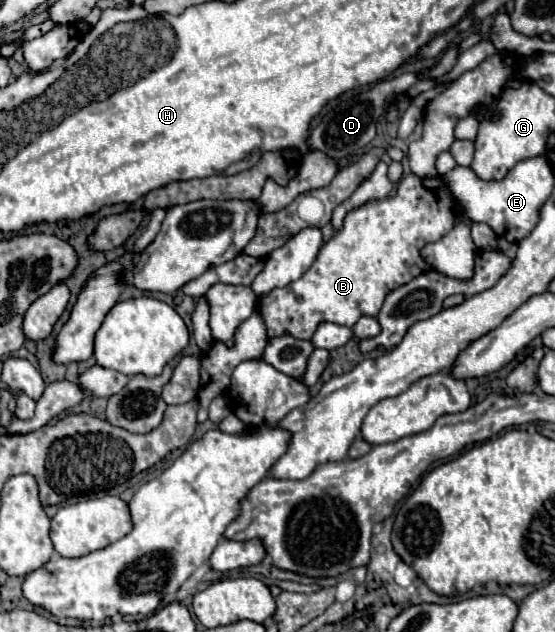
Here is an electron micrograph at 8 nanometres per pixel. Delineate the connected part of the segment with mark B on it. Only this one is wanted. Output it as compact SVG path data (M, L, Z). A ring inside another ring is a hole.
M415 173L405 175L399 181L397 193L381 201L369 201L347 213L343 227L321 247L311 269L297 281L283 289L273 289L269 295L259 299L257 309L261 311L269 337L291 333L299 339L311 339L321 321L353 327L359 317L375 317L385 301L385 295L393 289L409 283L417 275L429 271L429 263L423 259L421 249L427 243L439 241L457 225L457 199L449 191L443 177L417 177Z

